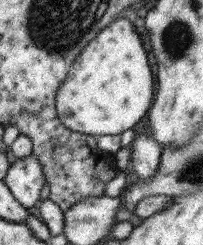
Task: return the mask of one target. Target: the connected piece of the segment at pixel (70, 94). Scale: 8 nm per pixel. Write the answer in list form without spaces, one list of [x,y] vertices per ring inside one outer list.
[[[114,20],[92,38],[68,68],[68,76],[56,87],[54,106],[58,120],[80,135],[120,134],[146,114],[152,104],[152,74],[138,34],[128,20]]]

